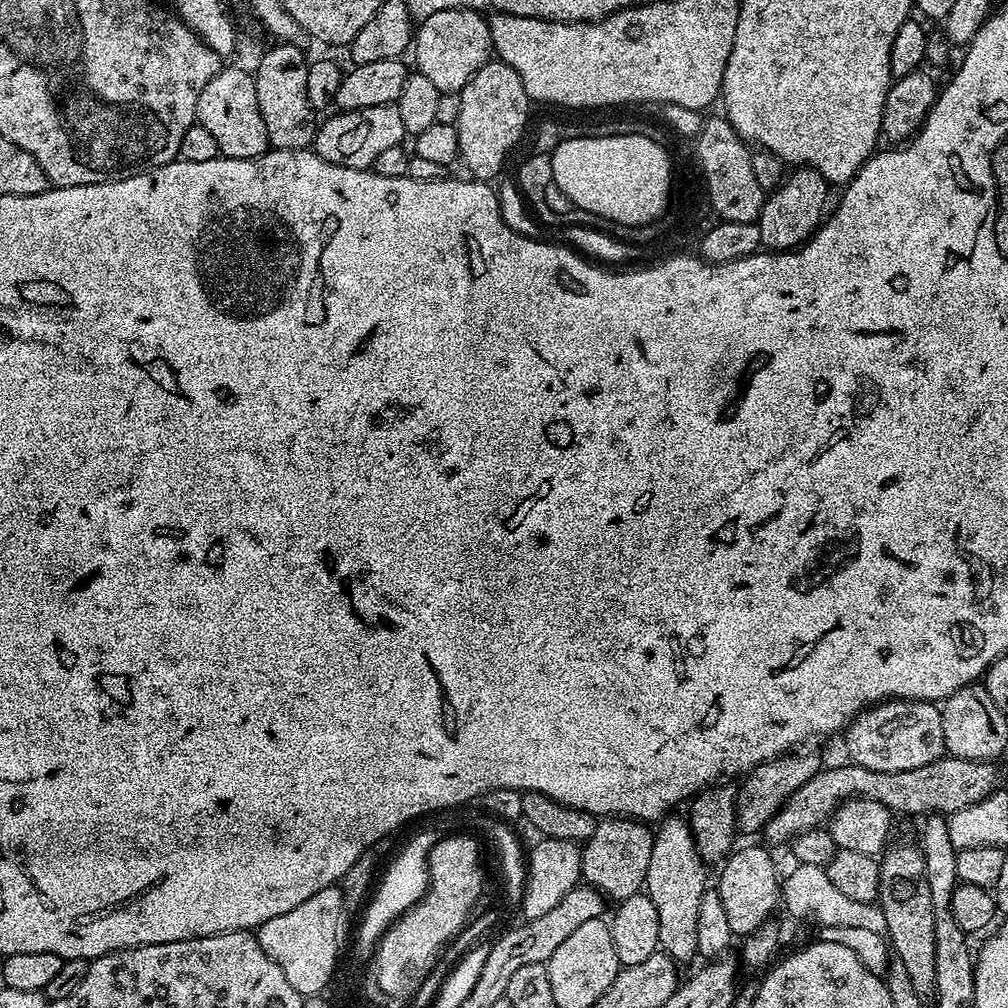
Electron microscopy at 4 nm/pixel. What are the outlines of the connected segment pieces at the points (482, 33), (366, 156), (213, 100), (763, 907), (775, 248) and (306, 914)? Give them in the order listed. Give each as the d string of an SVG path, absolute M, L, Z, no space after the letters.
M475 8L438 10L438 14L430 14L430 18L419 21L414 32L415 52L415 71L426 74L442 94L459 94L493 55L488 20Z
M395 104L374 106L366 110L337 111L328 121L316 129L314 150L323 160L347 168L371 169L374 158L382 154L389 146L404 144L406 133L402 126L402 117L398 115Z
M221 67L220 72L206 82L202 94L198 94L196 118L199 124L206 126L214 142L218 142L221 157L249 160L269 151L266 122L262 122L262 110L258 110L256 78L249 69L247 72L244 68Z
M737 847L723 861L720 872L720 884L718 883L718 891L722 898L722 907L726 910L726 918L730 922L730 930L737 937L743 938L751 934L754 930L758 930L758 926L762 926L769 919L768 916L781 903L780 885L781 881L776 880L776 864L772 861L772 856L767 852L769 849L764 848L740 848Z
M800 166L795 170L789 171L782 185L767 193L760 211L758 223L760 226L761 245L770 252L791 252L793 248L798 248L801 244L805 244L825 219L826 211L824 212L824 207L828 204L828 191L830 191L828 181L824 180L822 174L818 174L814 169Z
M333 886L318 890L318 894L310 894L310 898L294 906L294 910L286 910L286 914L278 914L278 918L270 918L270 922L262 922L262 926L255 929L254 935L262 950L278 962L282 974L286 974L286 982L290 982L300 996L319 996L325 991L324 987L329 987L331 974L338 968L340 919L344 912L344 893Z

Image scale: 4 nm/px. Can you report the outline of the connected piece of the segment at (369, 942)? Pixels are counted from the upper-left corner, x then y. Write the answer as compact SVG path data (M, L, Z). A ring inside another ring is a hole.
M414 838L408 841L398 856L389 864L386 872L381 873L373 894L361 911L363 914L356 936L356 950L359 957L369 957L379 943L385 929L424 896L428 888L428 854L432 846L431 839Z

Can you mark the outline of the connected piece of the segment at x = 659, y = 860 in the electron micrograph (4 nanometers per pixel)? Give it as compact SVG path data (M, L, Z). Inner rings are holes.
M676 815L665 816L655 829L644 888L650 902L654 902L654 910L658 910L660 948L673 960L683 962L697 955L698 910L702 906L702 894L709 887L710 880L704 873L706 863L696 848L689 821L683 815Z

